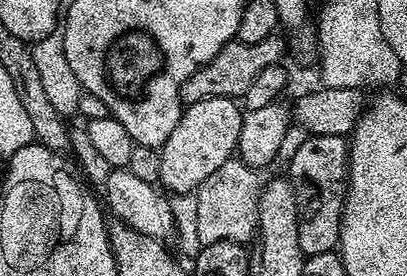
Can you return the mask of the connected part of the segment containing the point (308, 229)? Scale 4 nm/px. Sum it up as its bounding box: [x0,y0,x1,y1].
[286,135,349,257]

